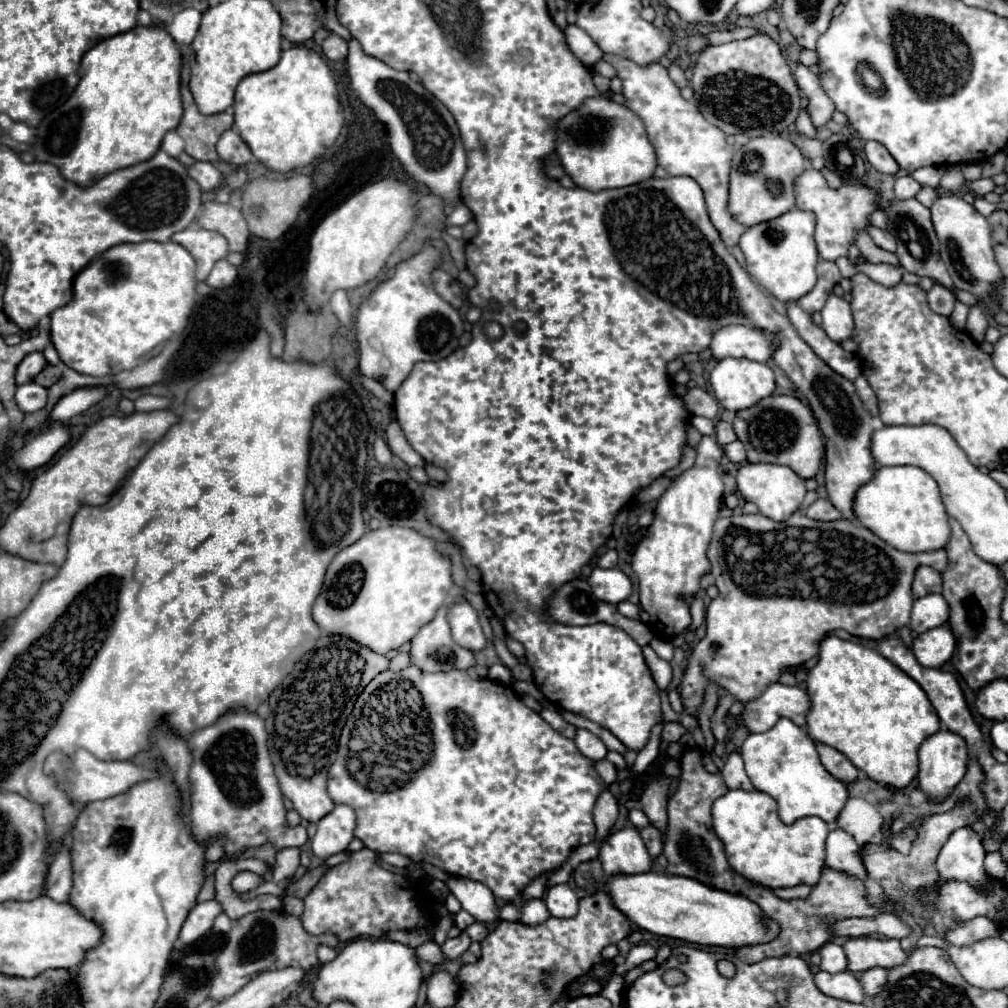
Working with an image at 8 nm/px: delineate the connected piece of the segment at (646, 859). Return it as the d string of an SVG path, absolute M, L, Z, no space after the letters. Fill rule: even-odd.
M623 828L611 834L599 850L599 860L607 876L645 874L653 868L653 858L635 828Z

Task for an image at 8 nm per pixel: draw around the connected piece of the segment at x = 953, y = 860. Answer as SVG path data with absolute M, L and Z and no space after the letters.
M963 826L943 844L937 856L937 872L943 880L963 880L983 888L987 882L983 858L985 850L979 834L971 826Z

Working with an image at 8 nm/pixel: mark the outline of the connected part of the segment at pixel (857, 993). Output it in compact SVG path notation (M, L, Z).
M821 970L813 978L815 978L817 988L831 998L839 998L839 1000L847 1000L847 1002L863 1002L865 1000L857 976L849 970L837 972L837 974L829 974L829 972Z

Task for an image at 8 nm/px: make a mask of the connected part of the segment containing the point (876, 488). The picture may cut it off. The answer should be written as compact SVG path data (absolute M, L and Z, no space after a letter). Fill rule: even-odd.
M881 466L875 478L855 496L857 522L903 552L931 552L947 546L949 516L941 502L937 482L917 466Z

